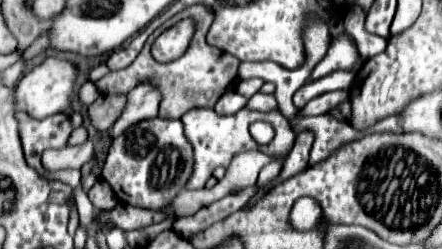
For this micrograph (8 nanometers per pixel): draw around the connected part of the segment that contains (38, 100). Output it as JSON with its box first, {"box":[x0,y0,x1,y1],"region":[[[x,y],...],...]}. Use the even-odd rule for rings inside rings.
{"box":[16,57,78,119],"region":[[[48,57],[32,71],[28,71],[22,81],[16,85],[16,111],[26,111],[34,115],[34,119],[44,119],[48,115],[62,113],[72,105],[72,97],[76,95],[76,79],[78,67],[66,57]]]}

